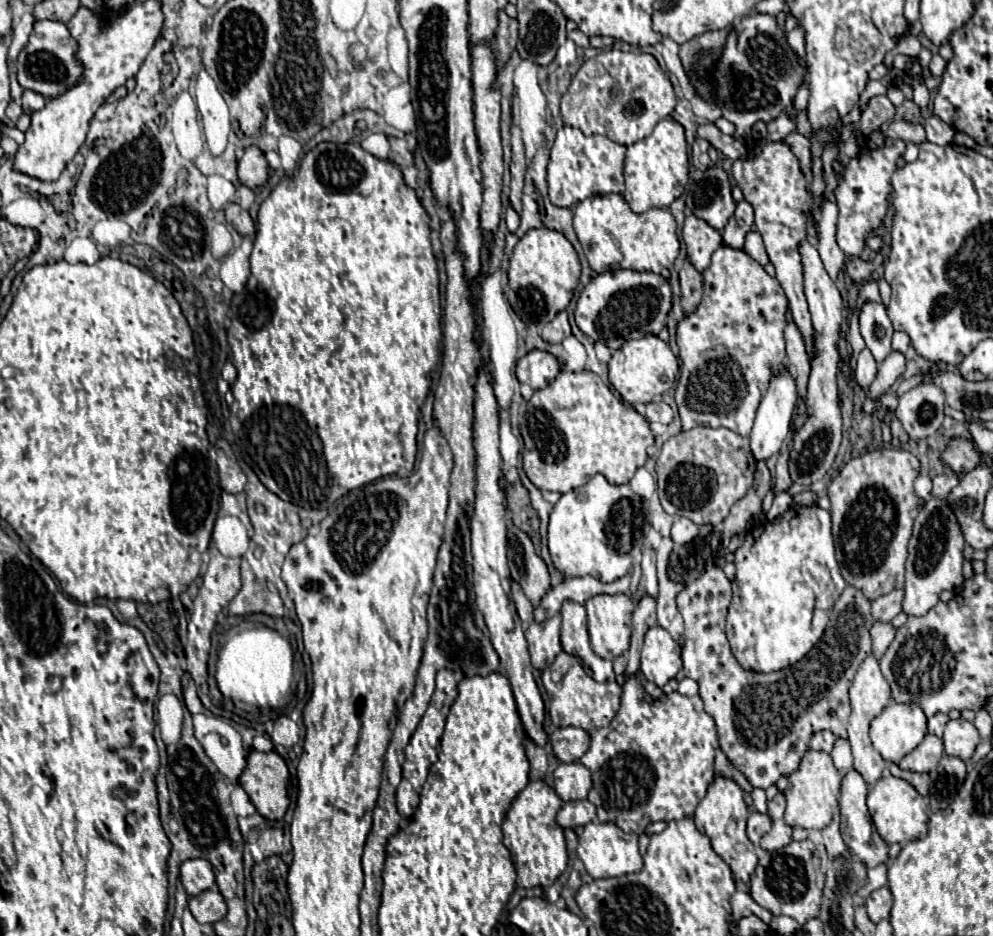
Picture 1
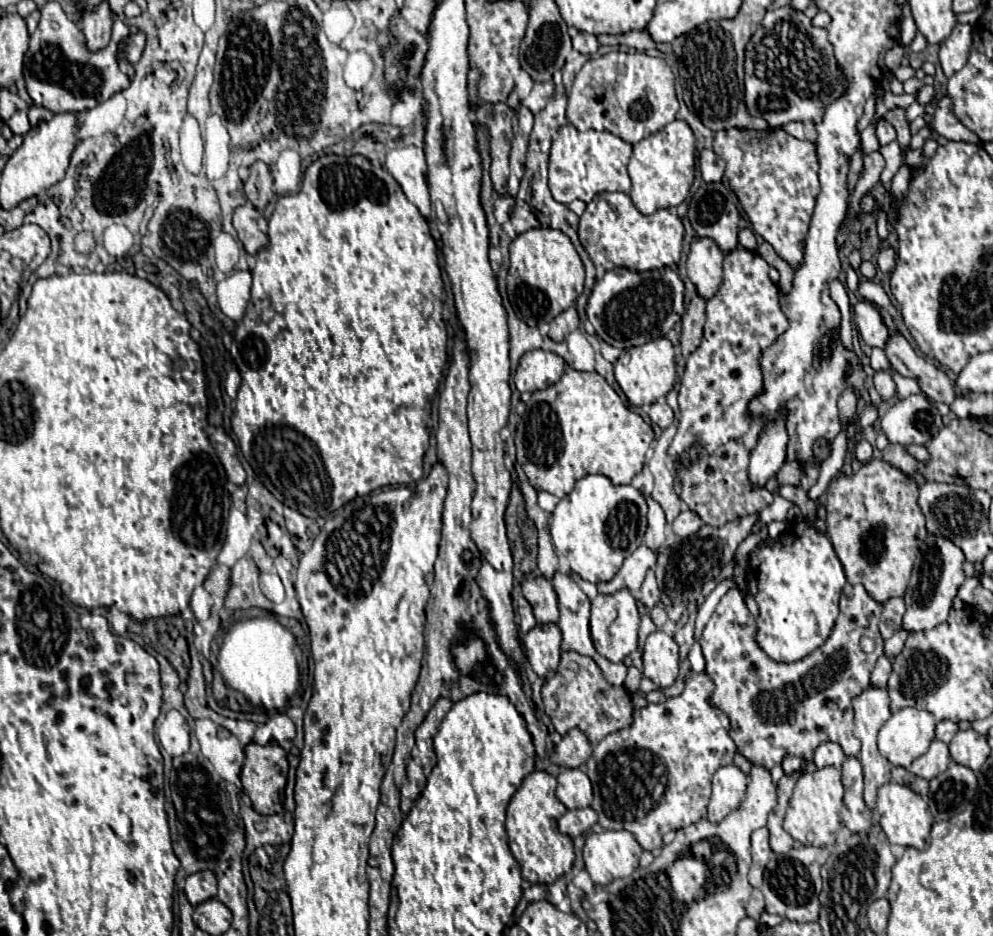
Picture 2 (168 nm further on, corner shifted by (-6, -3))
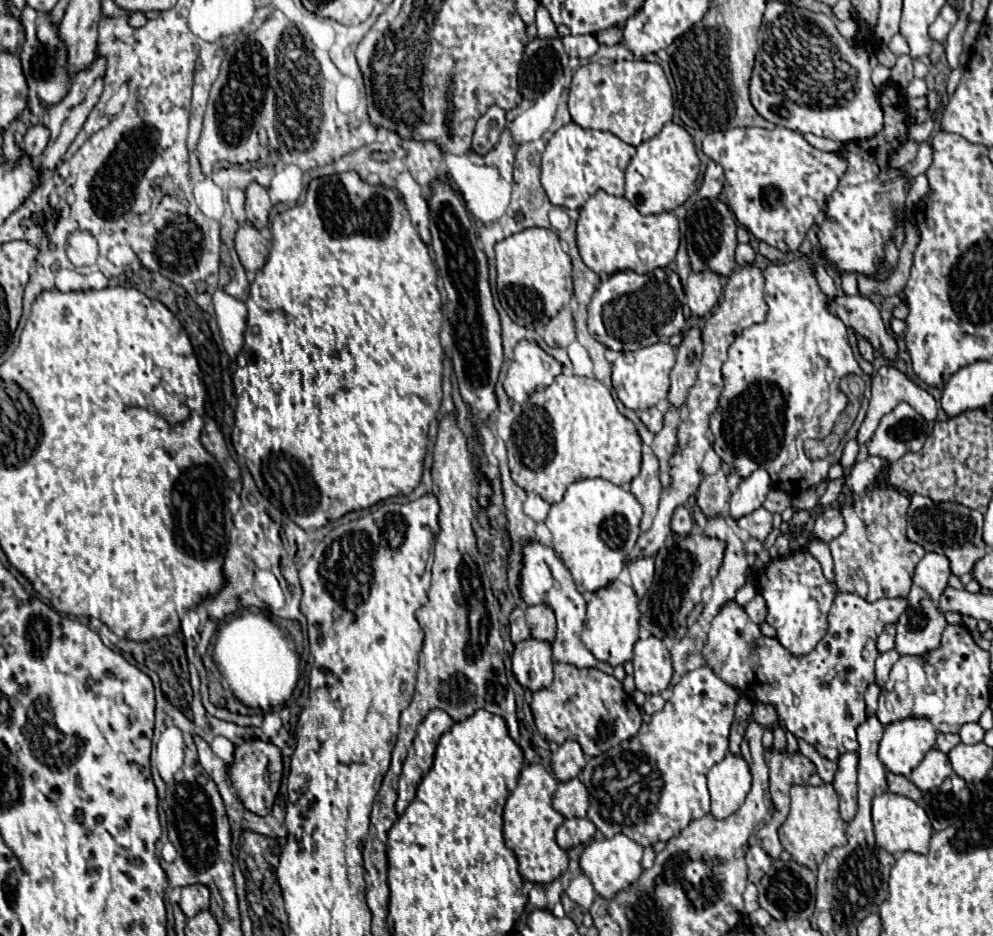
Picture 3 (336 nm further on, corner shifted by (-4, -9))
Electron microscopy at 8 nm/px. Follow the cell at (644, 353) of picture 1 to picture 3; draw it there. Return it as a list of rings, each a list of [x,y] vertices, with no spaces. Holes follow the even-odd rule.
[[[656,343],[638,351],[624,351],[612,365],[612,385],[626,409],[644,411],[666,399],[670,389],[670,369],[674,365],[674,349],[668,343]]]

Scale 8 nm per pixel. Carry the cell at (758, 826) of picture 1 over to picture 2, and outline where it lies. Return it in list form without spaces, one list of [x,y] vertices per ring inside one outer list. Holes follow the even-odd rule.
[[[762,827],[762,829],[754,831],[754,835],[752,835],[752,867],[748,873],[752,887],[762,885],[762,873],[764,873],[764,867],[766,867],[770,855],[772,855],[772,849],[768,845],[768,829]]]

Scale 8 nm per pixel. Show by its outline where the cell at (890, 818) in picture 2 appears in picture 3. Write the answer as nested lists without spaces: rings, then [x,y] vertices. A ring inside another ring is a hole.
[[[882,793],[872,801],[872,821],[874,821],[874,833],[876,843],[884,847],[888,853],[900,853],[900,851],[914,851],[914,853],[928,853],[928,843],[932,835],[932,825],[926,815],[926,811],[914,803],[912,799],[896,793]]]

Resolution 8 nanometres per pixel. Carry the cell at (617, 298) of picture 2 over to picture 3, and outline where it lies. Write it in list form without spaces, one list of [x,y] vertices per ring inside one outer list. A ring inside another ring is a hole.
[[[656,269],[654,273],[638,275],[634,271],[618,271],[610,277],[606,277],[600,287],[594,291],[592,301],[588,305],[588,329],[590,335],[614,351],[624,351],[628,345],[630,349],[640,349],[646,345],[652,345],[656,341],[668,341],[674,333],[680,333],[686,325],[686,319],[682,315],[684,305],[684,291],[680,285],[680,277],[674,271],[668,269]]]

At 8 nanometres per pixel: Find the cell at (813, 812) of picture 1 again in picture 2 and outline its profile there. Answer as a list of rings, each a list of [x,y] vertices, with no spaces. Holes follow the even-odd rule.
[[[824,767],[818,769],[814,775],[802,773],[794,787],[794,795],[790,799],[790,807],[786,811],[784,819],[784,829],[790,833],[792,839],[800,841],[802,845],[812,845],[812,847],[830,847],[836,843],[836,835],[842,827],[840,821],[840,809],[842,809],[842,781],[840,781],[840,771],[834,767]]]

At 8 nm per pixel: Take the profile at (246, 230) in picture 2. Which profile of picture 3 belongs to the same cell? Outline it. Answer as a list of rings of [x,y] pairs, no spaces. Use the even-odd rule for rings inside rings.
[[[244,223],[238,227],[236,237],[236,253],[248,271],[258,271],[270,253],[270,241],[260,235],[260,231],[252,223]]]

